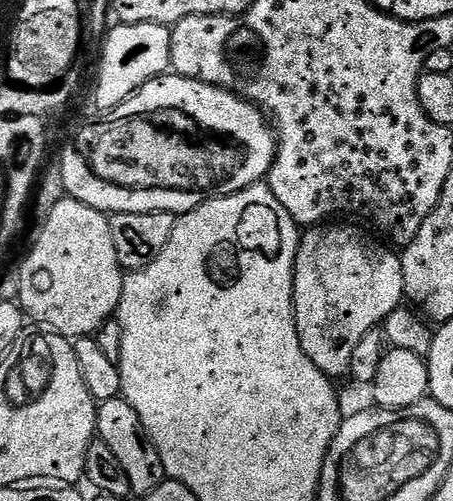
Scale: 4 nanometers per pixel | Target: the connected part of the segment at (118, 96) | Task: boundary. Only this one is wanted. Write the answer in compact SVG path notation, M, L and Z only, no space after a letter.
M117 23L114 26L113 30L110 28L104 34L106 37L105 46L101 49L101 66L97 69L97 86L93 89L93 101L101 108L102 114L110 113L131 95L138 93L148 81L166 76L171 69L170 26L155 23Z

